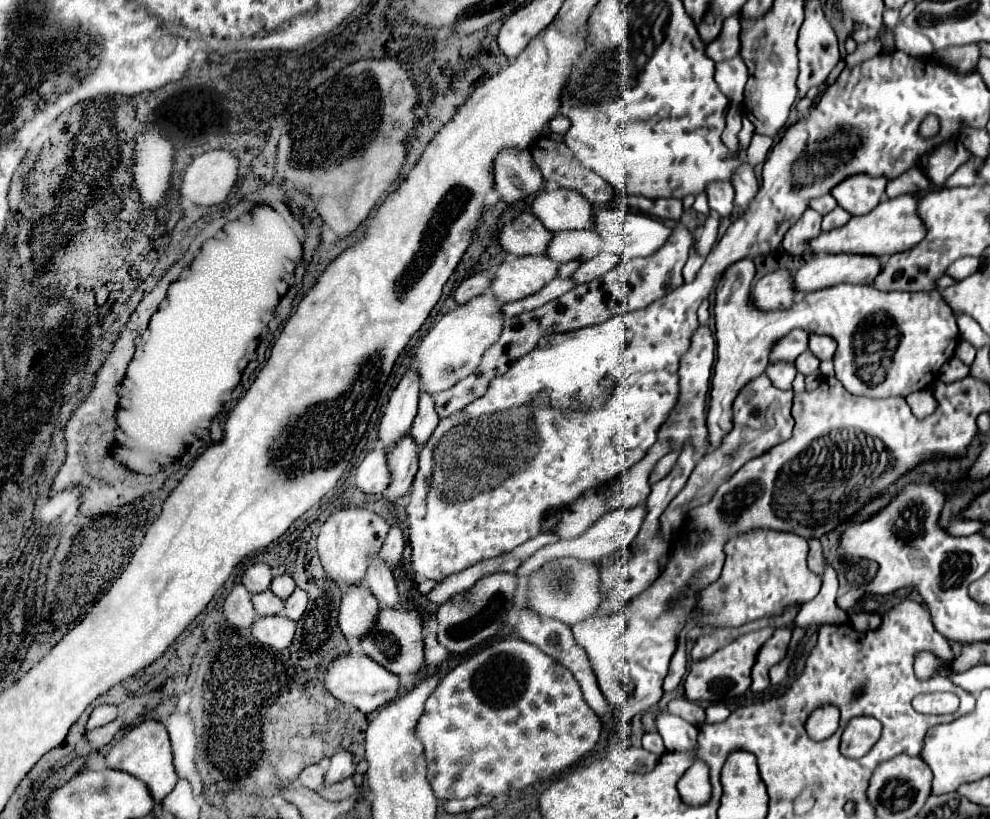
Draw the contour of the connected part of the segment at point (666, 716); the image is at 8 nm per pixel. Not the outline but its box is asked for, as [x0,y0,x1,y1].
[656,711,696,751]

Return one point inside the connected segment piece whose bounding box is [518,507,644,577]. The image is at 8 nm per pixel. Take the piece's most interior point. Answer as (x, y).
(616, 529)

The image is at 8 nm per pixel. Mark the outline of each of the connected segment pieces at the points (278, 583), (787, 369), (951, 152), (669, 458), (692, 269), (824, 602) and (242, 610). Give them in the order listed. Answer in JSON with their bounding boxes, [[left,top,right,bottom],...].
[[270,575,296,601],[766,361,796,389],[922,141,970,187],[650,451,678,483],[682,235,704,283],[794,567,848,627],[224,583,258,629]]

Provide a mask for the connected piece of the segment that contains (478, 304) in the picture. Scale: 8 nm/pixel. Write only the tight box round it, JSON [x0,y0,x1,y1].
[416,293,504,395]

